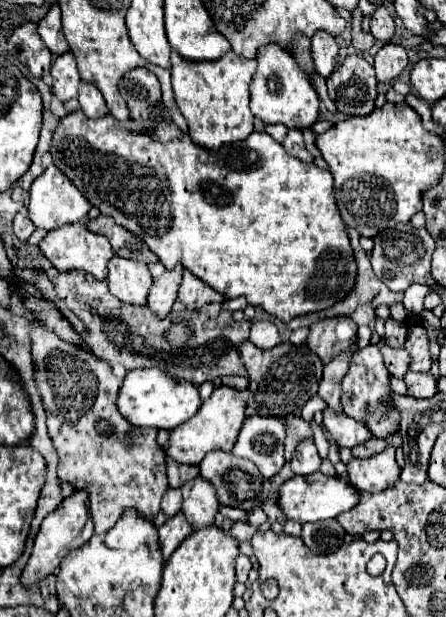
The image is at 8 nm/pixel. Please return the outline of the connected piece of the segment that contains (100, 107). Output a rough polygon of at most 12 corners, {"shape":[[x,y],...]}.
{"shape":[[80,83],[80,109],[90,119],[108,115],[94,85]]}

